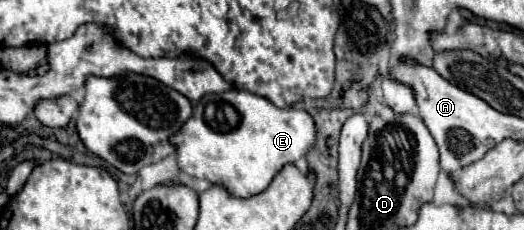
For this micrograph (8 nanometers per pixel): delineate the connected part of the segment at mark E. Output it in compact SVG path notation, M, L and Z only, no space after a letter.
M228 89L224 93L204 95L194 105L194 113L186 121L186 125L182 125L182 129L174 133L174 137L170 137L170 143L176 149L180 171L198 179L208 179L210 183L220 183L236 197L250 197L264 191L286 163L296 163L312 147L314 139L314 119L306 111L280 109L272 101L266 101L266 97L258 97L256 93Z

